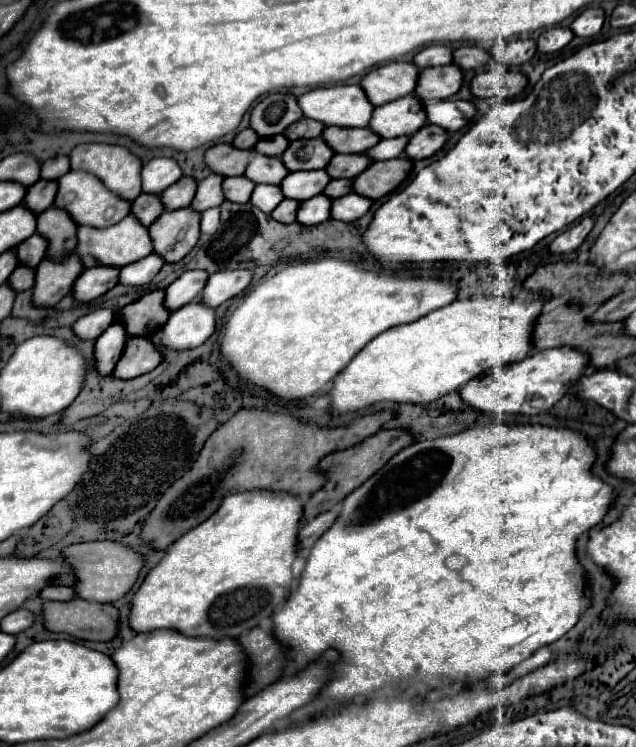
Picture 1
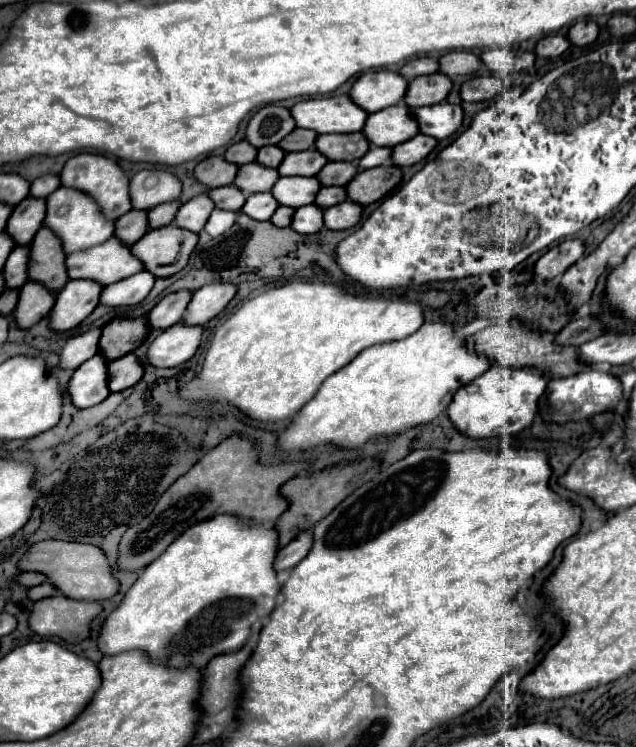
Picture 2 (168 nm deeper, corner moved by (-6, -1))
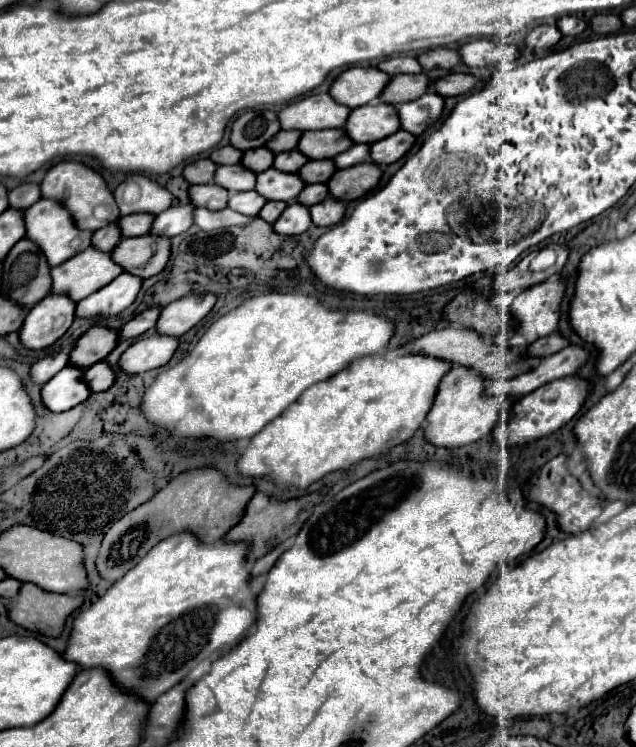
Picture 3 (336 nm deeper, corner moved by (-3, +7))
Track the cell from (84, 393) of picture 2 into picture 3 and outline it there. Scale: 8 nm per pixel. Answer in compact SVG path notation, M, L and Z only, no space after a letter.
M66 366L62 368L48 384L42 388L42 400L52 412L66 412L90 398L92 390L88 390L88 382L84 382L84 370L76 370L76 366Z

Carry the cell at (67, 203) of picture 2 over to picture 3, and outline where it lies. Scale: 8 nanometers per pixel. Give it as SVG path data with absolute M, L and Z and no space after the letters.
M40 198L36 204L32 204L24 212L24 220L26 220L26 238L30 238L32 242L36 242L42 248L50 266L62 264L64 260L72 258L74 254L86 250L92 244L94 232L80 230L76 222L72 222L72 214L68 214L68 210L64 210L64 206L60 206L60 202L56 200Z

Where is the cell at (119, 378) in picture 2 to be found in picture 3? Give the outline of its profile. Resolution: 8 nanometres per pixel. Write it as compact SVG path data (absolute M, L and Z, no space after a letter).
M102 360L102 362L96 362L94 366L90 366L84 372L84 378L86 378L92 392L104 392L116 382L116 372L108 362Z

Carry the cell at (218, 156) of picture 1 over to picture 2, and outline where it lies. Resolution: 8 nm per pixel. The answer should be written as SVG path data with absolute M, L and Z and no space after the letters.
M209 156L201 160L193 172L197 182L207 188L233 184L235 174L237 174L237 166L231 166L231 162L223 162L223 156Z

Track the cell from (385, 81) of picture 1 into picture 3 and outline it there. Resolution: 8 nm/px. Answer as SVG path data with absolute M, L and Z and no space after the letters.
M354 66L336 78L330 88L330 96L348 108L358 108L378 98L388 82L390 76L378 68Z

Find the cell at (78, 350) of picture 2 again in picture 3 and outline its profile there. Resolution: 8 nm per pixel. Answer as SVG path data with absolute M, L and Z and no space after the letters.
M66 346L66 348L62 348L60 352L56 352L56 354L50 354L50 356L46 356L46 358L42 358L42 360L38 360L34 366L32 366L32 380L34 382L38 382L38 384L46 384L56 372L60 372L66 364L68 364L68 354L72 352L72 348L70 346Z

